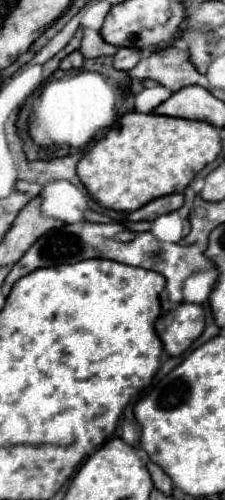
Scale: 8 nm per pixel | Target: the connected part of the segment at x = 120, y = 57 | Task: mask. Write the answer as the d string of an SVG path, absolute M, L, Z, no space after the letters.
M121 47L115 53L115 57L113 57L113 67L121 69L121 71L129 71L129 69L133 69L141 61L143 55L145 53L139 51L139 49L125 49L125 47Z

